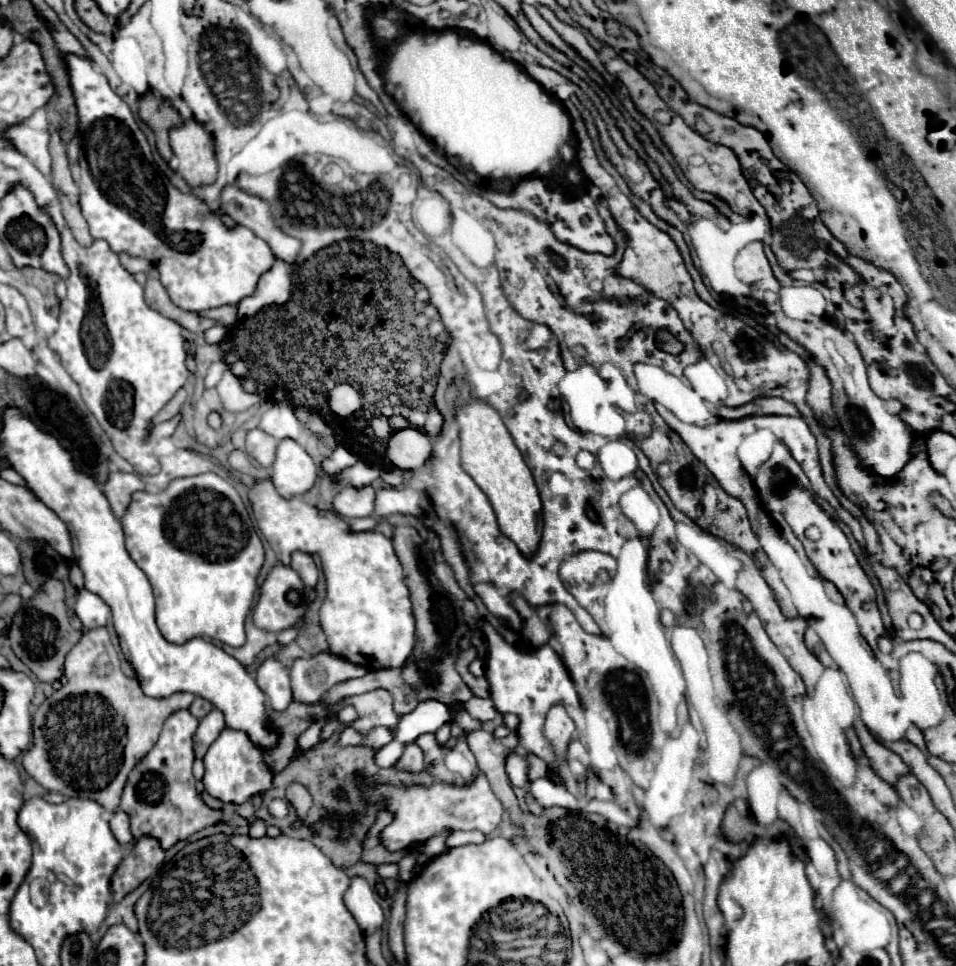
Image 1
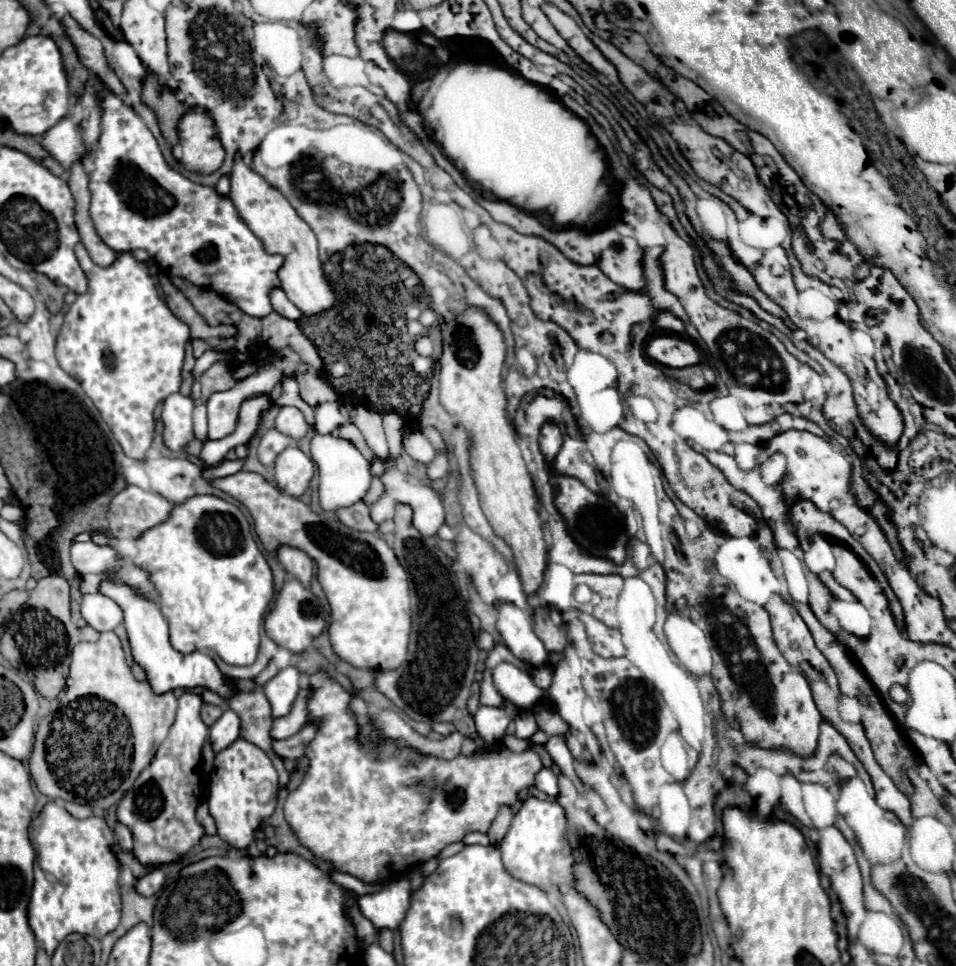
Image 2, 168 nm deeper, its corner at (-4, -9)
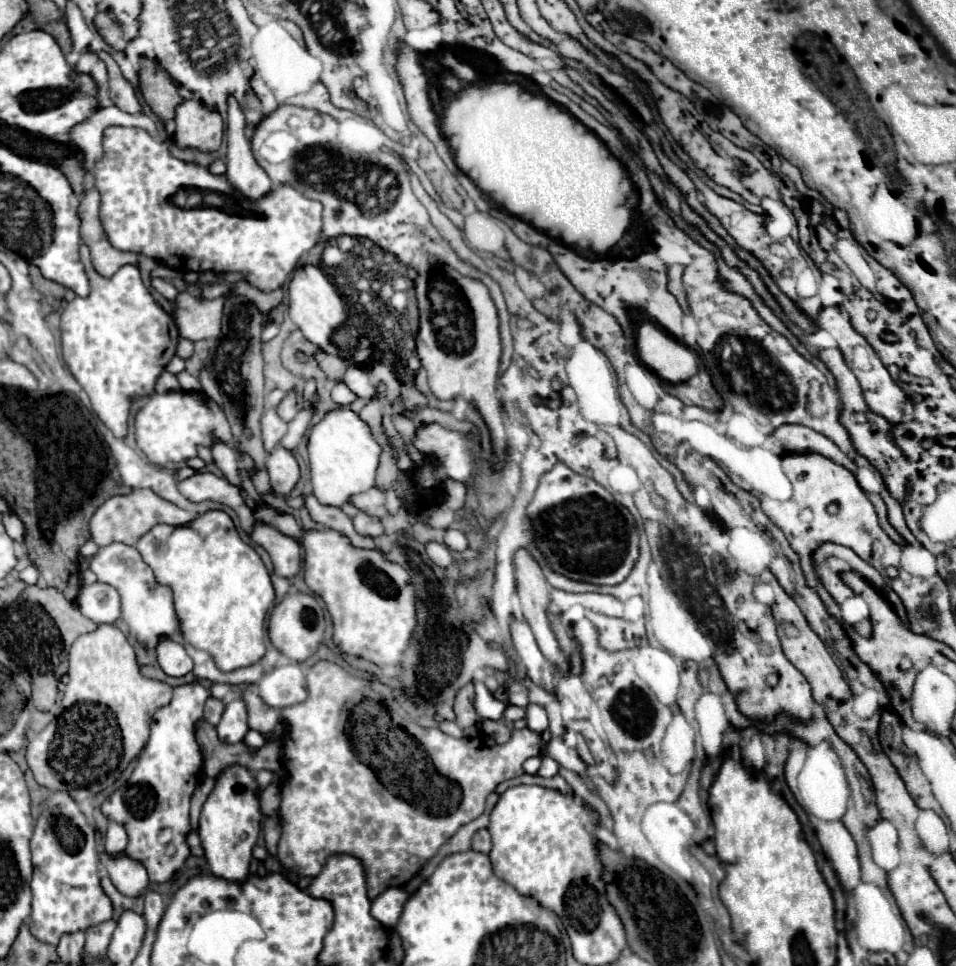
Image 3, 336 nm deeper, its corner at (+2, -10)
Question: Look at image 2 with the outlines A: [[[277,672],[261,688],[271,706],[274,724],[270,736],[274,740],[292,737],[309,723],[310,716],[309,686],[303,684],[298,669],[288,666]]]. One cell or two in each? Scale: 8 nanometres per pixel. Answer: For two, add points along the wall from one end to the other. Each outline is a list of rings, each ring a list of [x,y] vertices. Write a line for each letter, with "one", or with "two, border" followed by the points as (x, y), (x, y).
A: two, border (303, 684), (299, 688), (290, 710), (284, 716), (274, 719)

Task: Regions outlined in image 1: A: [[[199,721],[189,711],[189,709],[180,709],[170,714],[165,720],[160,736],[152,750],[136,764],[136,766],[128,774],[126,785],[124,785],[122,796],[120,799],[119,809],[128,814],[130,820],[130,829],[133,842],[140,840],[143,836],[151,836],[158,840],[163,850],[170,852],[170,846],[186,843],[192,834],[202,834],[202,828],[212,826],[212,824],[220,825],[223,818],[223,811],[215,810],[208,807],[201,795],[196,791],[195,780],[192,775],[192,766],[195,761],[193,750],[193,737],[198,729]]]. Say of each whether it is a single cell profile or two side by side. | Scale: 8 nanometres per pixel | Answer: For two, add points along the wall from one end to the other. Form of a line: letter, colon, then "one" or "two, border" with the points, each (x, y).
A: one

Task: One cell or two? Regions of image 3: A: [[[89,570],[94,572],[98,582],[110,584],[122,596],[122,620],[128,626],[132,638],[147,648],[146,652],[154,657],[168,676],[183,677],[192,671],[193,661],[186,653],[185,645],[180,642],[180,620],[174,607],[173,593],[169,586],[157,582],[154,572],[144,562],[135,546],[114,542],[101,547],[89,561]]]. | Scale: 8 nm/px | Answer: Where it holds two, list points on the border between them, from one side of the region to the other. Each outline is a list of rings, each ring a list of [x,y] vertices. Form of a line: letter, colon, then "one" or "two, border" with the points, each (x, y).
A: two, border (179, 640), (163, 637), (155, 647), (153, 654)

